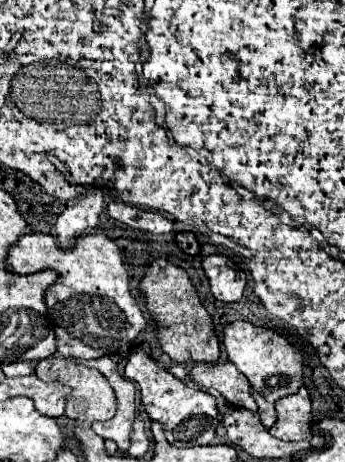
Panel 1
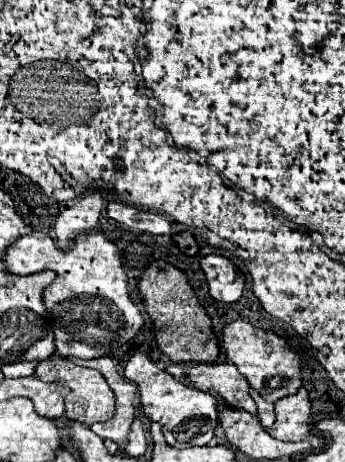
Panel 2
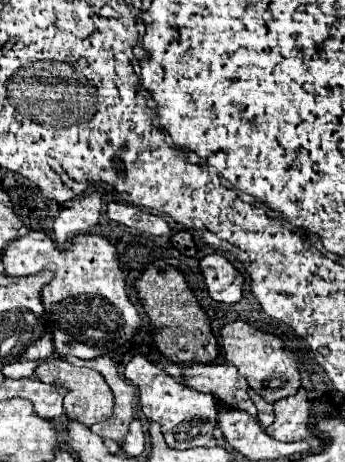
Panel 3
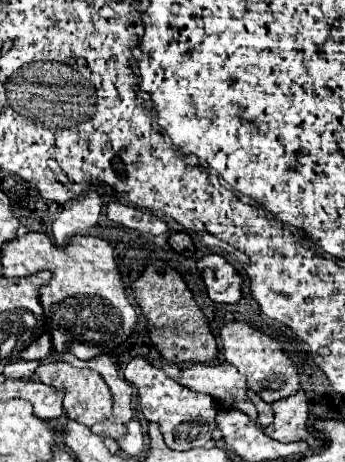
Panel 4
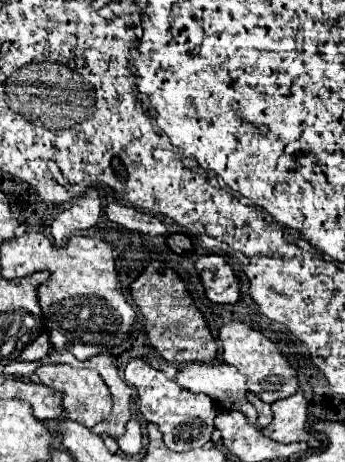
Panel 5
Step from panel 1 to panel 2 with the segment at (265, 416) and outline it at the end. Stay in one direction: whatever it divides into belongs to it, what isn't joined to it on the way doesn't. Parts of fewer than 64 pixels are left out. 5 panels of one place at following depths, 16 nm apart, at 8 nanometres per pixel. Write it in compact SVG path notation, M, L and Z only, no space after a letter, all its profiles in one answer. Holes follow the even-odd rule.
M250 390L250 396L252 396L252 400L254 400L256 406L258 406L258 418L260 418L260 424L264 424L264 428L272 426L274 420L276 420L274 406L268 404L260 394L256 394L256 390Z

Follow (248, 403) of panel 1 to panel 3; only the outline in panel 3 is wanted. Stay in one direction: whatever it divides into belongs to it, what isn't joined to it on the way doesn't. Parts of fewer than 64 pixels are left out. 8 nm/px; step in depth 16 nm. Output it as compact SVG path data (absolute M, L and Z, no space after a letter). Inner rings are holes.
M186 364L180 384L220 398L226 408L248 412L256 418L256 406L248 398L248 382L232 364Z

